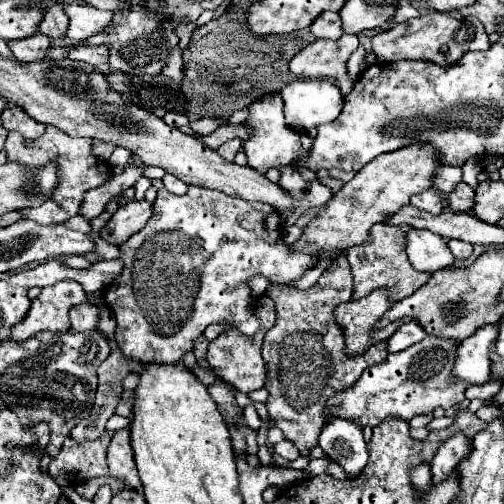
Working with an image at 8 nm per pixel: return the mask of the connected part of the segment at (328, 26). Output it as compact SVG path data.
M322 12L322 16L318 16L312 22L310 30L316 38L330 38L330 40L338 40L344 34L338 12Z

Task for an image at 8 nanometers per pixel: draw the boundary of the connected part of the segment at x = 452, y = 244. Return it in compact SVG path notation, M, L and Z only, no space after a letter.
M448 240L448 248L450 248L450 252L452 252L458 260L468 258L468 256L472 254L472 244L466 244L466 242L462 242L462 240Z

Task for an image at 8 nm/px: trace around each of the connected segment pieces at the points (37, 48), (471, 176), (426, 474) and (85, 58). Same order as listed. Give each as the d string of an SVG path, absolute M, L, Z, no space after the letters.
M34 32L34 36L28 36L26 40L10 40L8 42L12 54L20 62L38 62L46 56L46 50L50 46L50 38L42 32Z
M474 156L474 158L468 158L468 160L462 164L464 182L466 182L466 184L470 184L472 188L476 188L476 186L478 186L478 180L476 180L476 176L478 176L482 170L484 170L484 162L482 162L482 158L478 158L478 156Z
M418 466L418 468L414 468L412 472L410 472L410 476L412 476L412 486L416 488L416 490L426 490L428 488L428 484L432 482L430 478L432 478L432 474L430 474L430 468L426 468L426 466Z
M80 46L71 49L68 58L92 64L92 66L102 66L108 62L108 48L106 46Z

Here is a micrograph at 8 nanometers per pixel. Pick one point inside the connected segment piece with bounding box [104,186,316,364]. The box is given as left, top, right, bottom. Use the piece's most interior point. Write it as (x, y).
(195, 272)

